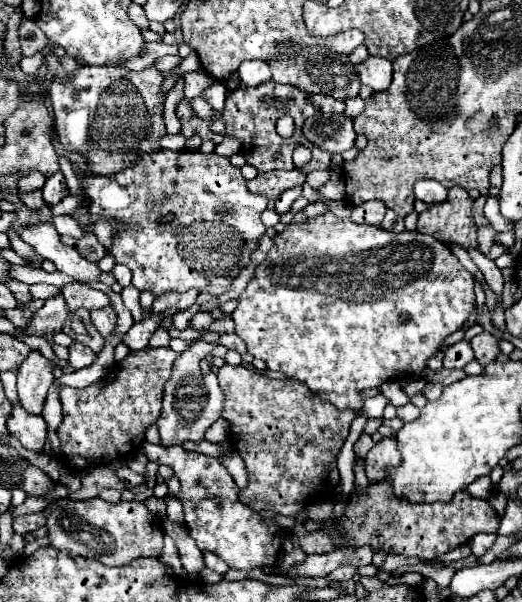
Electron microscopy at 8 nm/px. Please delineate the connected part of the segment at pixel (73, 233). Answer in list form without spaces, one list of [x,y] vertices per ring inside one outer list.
[[[55,217],[53,225],[59,231],[59,235],[69,235],[69,237],[75,237],[75,239],[83,237],[83,231],[73,217]]]

